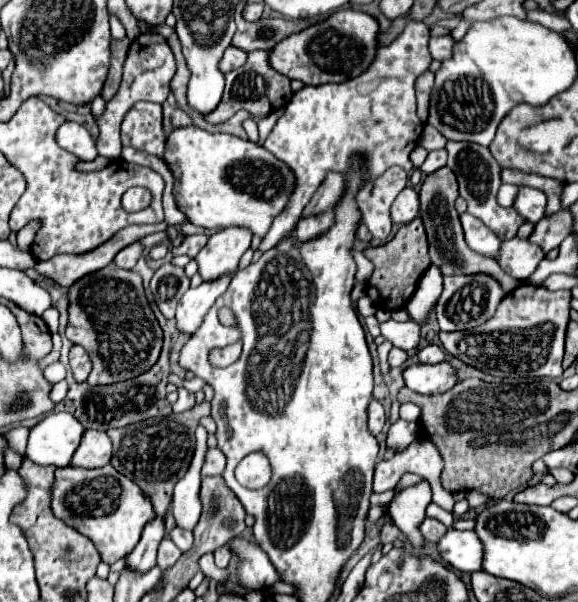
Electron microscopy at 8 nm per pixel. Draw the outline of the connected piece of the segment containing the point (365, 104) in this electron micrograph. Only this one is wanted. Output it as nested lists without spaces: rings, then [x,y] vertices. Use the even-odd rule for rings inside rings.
[[[412,22],[392,44],[378,50],[372,68],[356,80],[346,80],[344,84],[304,86],[292,96],[284,114],[266,138],[264,148],[294,168],[298,186],[292,194],[292,204],[288,204],[288,212],[282,212],[274,220],[268,236],[264,236],[260,244],[262,252],[274,248],[280,242],[280,236],[292,228],[300,218],[302,208],[310,202],[312,192],[318,190],[328,172],[346,174],[352,168],[352,156],[360,156],[362,160],[360,172],[364,184],[390,166],[400,166],[406,172],[414,168],[408,156],[416,148],[424,130],[424,124],[416,116],[414,84],[418,76],[428,72],[432,62],[428,40],[428,26],[424,22]]]

